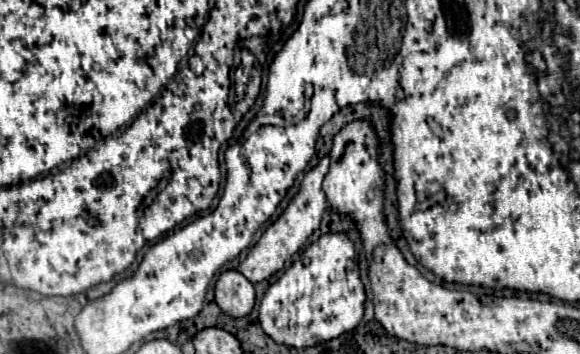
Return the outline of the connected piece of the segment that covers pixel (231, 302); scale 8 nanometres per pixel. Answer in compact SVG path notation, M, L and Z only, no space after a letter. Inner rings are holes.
M224 271L214 287L218 307L230 317L246 317L254 307L254 287L240 271Z

